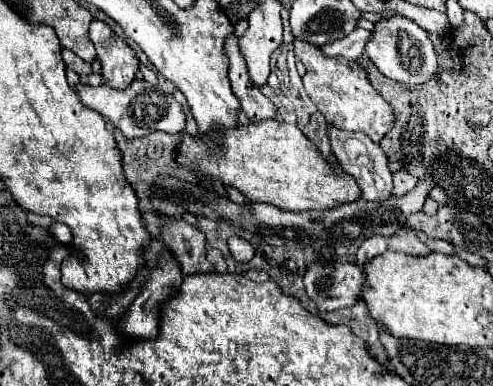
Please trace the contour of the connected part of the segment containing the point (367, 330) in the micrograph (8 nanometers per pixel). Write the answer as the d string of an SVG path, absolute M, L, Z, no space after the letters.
M355 303L353 307L345 307L345 309L335 309L331 313L327 311L319 311L319 315L327 321L327 323L343 323L343 325L349 325L351 331L355 335L359 335L361 339L367 341L367 347L369 351L373 353L373 357L379 359L381 365L389 365L389 359L387 359L387 353L383 349L383 345L379 343L379 327L377 323L373 321L373 317L369 317L369 309L365 303Z

